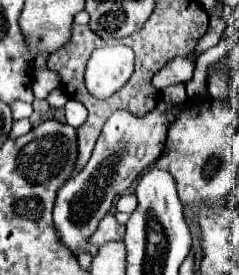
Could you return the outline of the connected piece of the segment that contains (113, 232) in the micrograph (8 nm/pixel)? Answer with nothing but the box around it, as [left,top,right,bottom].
[91,213,125,247]

